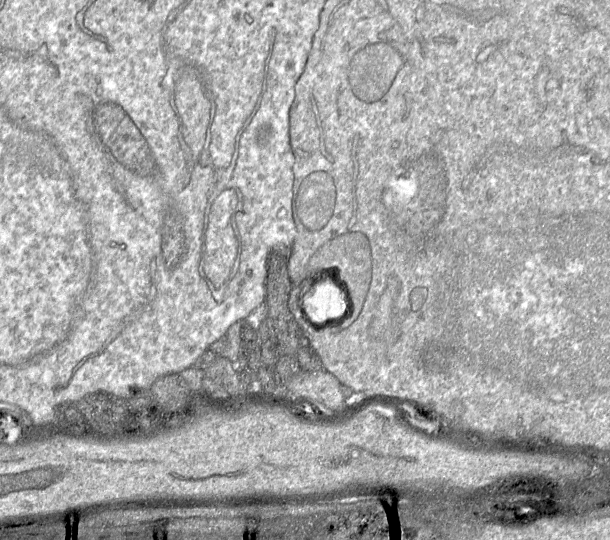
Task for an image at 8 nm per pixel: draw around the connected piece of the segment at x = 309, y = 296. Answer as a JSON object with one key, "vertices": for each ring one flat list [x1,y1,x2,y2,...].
{"vertices":[[323,275,304,296,304,310,310,325,332,323,346,310,344,291,327,275]]}

